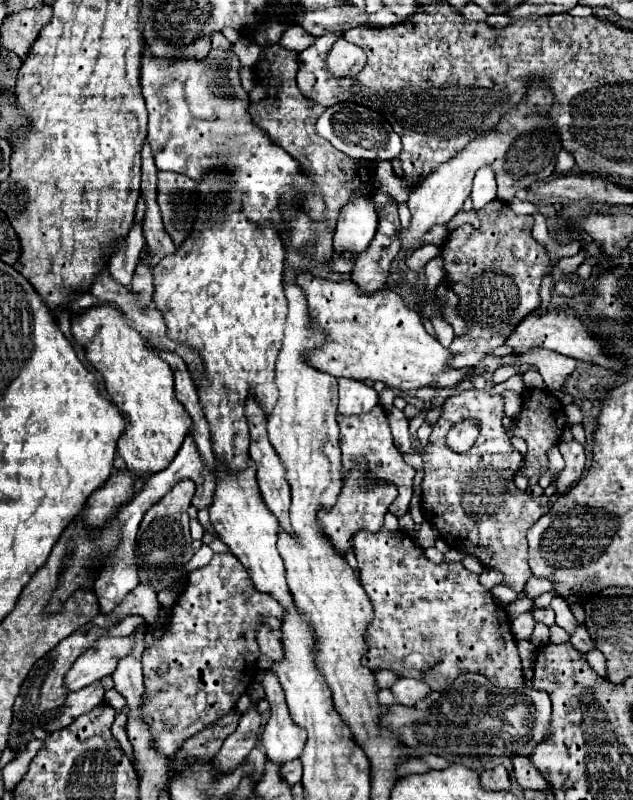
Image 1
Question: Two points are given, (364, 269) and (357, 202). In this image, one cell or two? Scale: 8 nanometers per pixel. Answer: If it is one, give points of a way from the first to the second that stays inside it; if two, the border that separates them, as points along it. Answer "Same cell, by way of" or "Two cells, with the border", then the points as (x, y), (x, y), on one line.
Two cells, with the border (354, 257), (363, 254), (372, 242), (379, 223), (378, 209)

